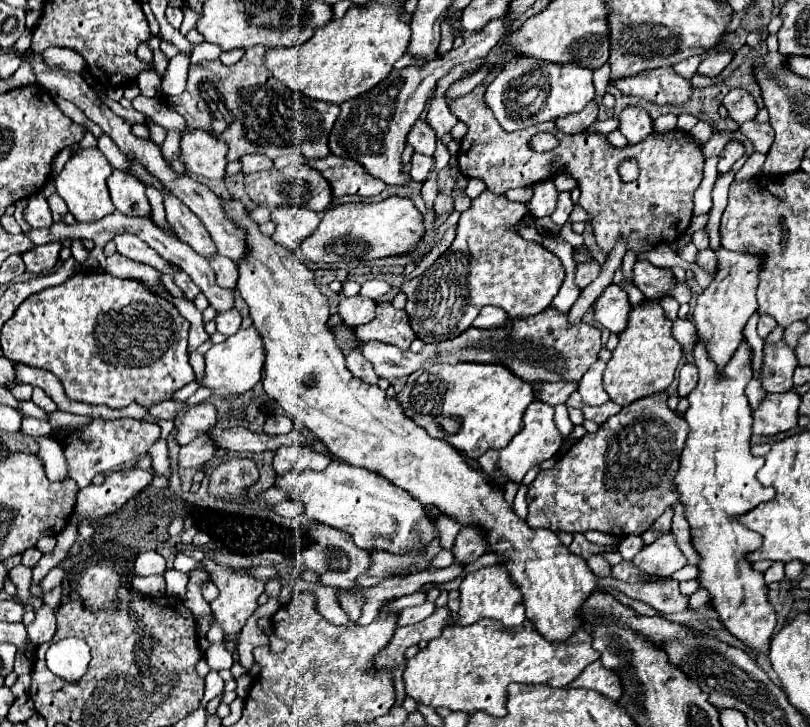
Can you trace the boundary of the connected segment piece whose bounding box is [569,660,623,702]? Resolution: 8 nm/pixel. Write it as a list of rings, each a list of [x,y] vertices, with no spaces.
[[[599,660],[591,662],[569,686],[571,688],[597,690],[597,692],[601,692],[603,696],[607,696],[615,702],[623,696],[621,678],[617,676],[617,672],[611,672],[609,668],[603,668],[603,664],[599,664]]]

